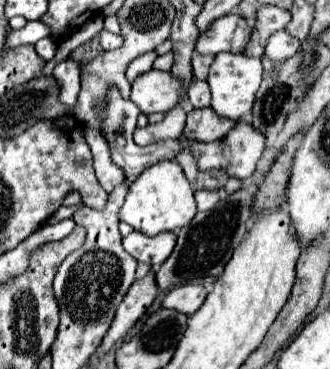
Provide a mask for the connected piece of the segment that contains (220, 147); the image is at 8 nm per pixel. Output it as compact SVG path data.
M240 120L240 122L234 124L234 128L222 140L216 140L216 142L188 140L188 150L196 158L196 164L198 164L200 170L224 168L230 176L236 176L236 178L244 180L244 178L250 178L254 174L256 162L260 160L260 156L264 152L264 144L266 144L264 132L260 132L258 128L254 128L252 124L248 124L246 120Z

